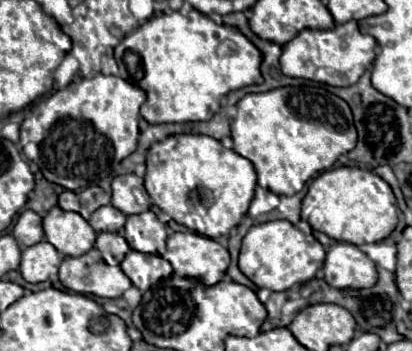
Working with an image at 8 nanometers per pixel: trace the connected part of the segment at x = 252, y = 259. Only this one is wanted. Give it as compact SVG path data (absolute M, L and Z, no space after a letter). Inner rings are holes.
M268 221L250 227L250 231L244 235L240 249L240 271L258 287L286 291L314 279L316 271L324 263L324 257L326 251L314 239L314 235L304 235L290 221Z

